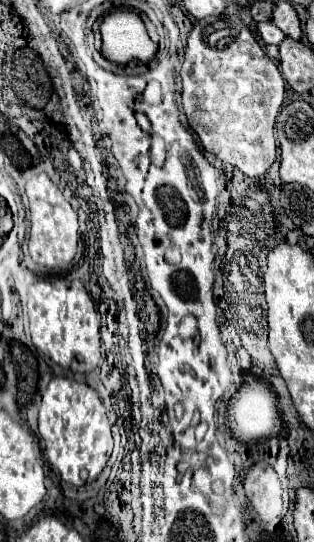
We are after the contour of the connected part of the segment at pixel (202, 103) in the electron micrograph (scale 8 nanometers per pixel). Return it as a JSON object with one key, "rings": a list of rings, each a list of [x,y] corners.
{"rings":[[[209,16],[193,26],[185,46],[181,84],[187,122],[197,132],[203,148],[215,154],[221,162],[233,164],[247,176],[263,176],[275,162],[275,118],[283,106],[285,84],[275,62],[265,54],[251,30],[243,26],[239,16]]]}

